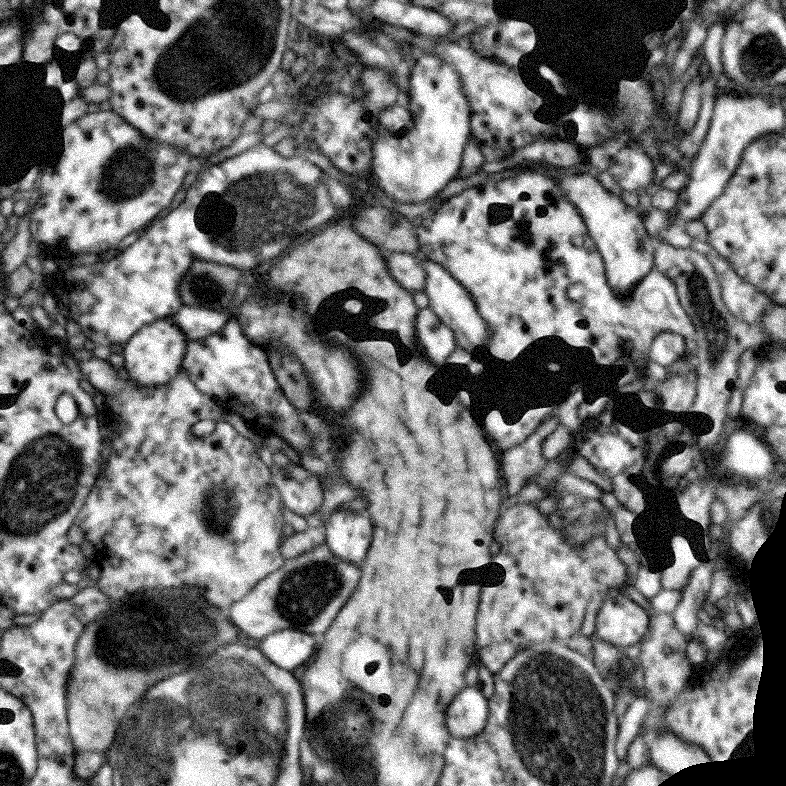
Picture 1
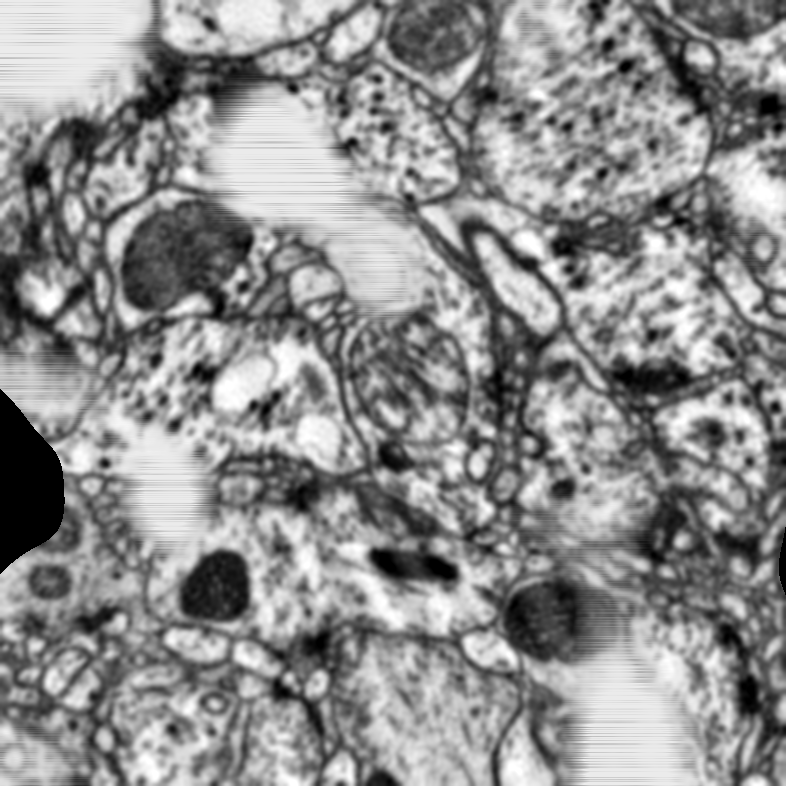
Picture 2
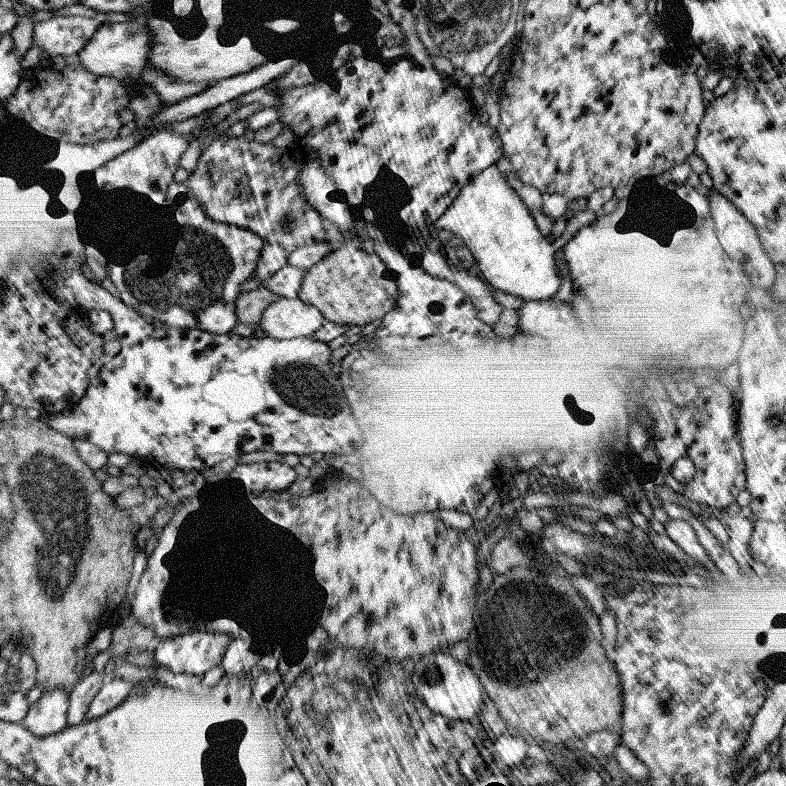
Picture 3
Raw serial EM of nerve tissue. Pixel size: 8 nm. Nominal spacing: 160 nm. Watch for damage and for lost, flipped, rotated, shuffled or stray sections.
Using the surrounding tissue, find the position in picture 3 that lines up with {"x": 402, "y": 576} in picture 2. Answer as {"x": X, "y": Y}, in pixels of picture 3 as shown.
{"x": 394, "y": 557}

